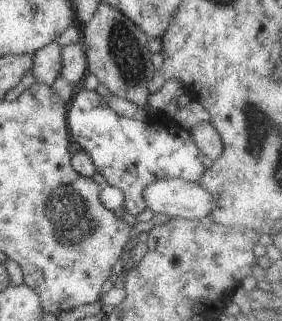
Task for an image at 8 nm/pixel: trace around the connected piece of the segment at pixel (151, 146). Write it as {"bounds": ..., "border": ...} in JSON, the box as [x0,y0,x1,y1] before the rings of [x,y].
{"bounds":[67,87,206,217],"border":[[[79,87],[71,100],[67,114],[69,132],[91,158],[94,170],[104,176],[111,186],[123,192],[124,210],[127,213],[135,217],[147,208],[143,190],[155,180],[179,177],[199,182],[206,169],[203,167],[204,155],[189,131],[176,123],[163,126],[151,124],[148,119],[136,120],[120,116],[109,107],[107,98],[96,90]]]}

